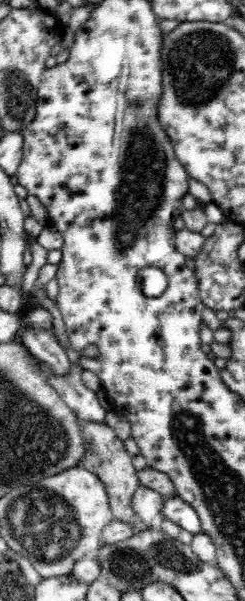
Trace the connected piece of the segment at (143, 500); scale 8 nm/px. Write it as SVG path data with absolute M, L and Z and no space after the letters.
M139 485L130 498L130 507L135 511L135 534L150 529L149 522L156 516L160 516L164 496L146 486Z

